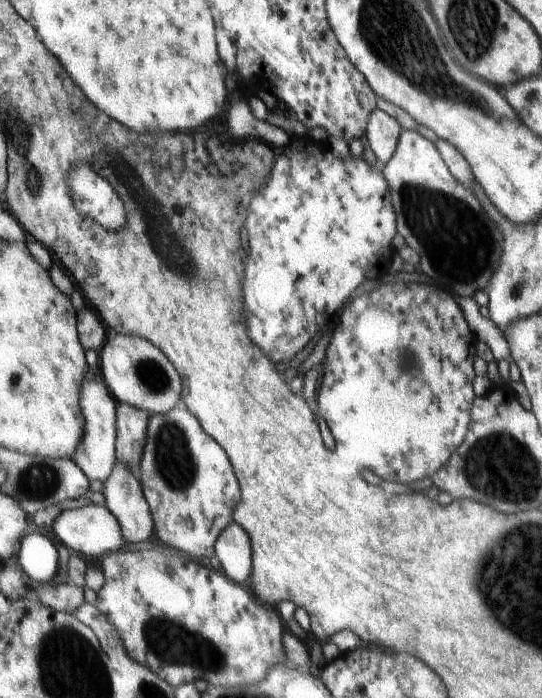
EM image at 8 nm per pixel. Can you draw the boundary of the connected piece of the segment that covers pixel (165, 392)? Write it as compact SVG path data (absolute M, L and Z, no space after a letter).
M110 332L99 352L99 368L107 384L106 388L116 403L142 410L150 415L182 407L182 380L178 372L154 344L150 344L139 335Z

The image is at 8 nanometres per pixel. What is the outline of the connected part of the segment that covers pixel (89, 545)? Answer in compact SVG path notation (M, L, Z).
M88 504L88 506L76 508L76 510L62 511L54 520L52 527L64 546L74 554L80 552L86 556L106 556L114 553L118 548L126 546L114 516L105 506L98 506L98 504Z

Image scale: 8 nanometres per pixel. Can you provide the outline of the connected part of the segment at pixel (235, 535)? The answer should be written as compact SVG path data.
M234 521L220 534L215 554L225 576L238 585L249 582L253 574L251 541Z

